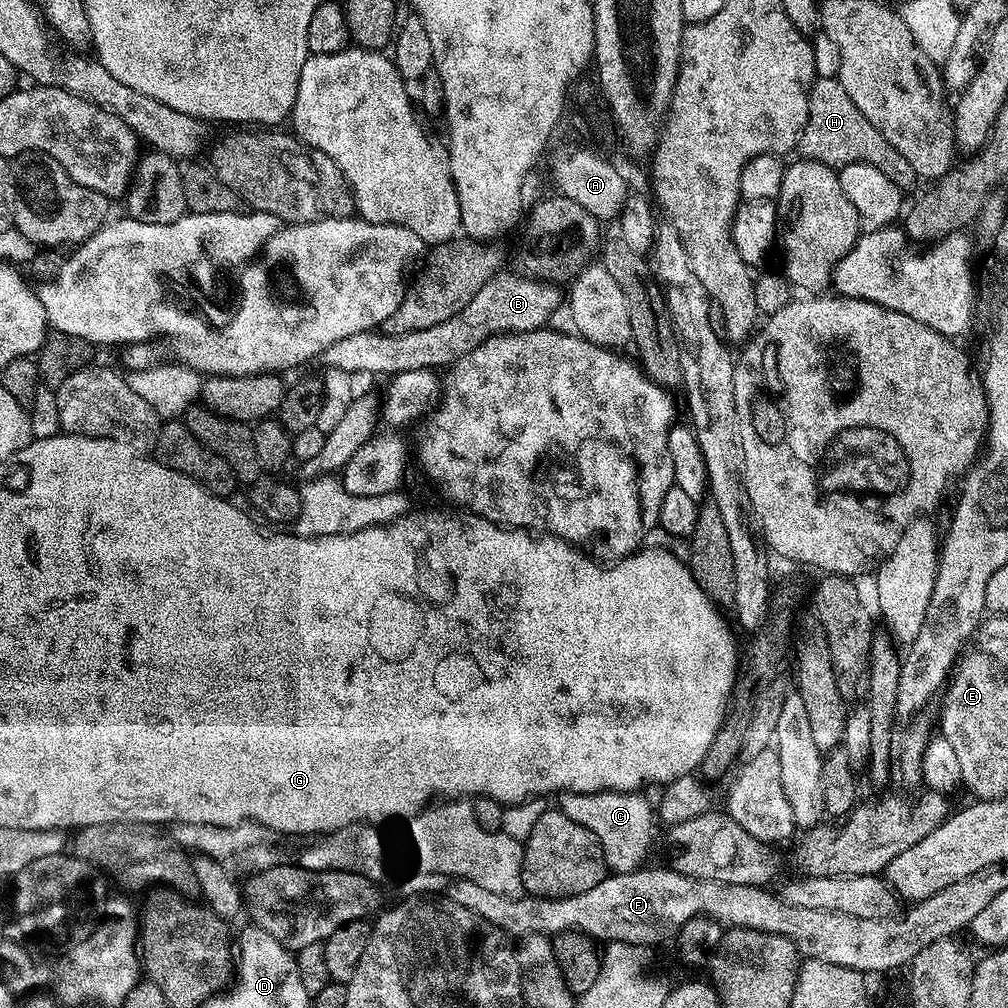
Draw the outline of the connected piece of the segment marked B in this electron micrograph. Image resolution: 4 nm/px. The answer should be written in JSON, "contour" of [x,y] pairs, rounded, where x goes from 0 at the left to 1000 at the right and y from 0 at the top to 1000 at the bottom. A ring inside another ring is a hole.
{"contour":[[[493,272],[486,280],[482,280],[482,284],[478,284],[478,288],[474,288],[474,292],[470,292],[470,297],[458,308],[454,308],[454,312],[450,312],[450,315],[442,315],[442,319],[435,319],[435,323],[427,323],[424,327],[411,327],[407,331],[395,331],[390,333],[389,330],[380,327],[370,327],[367,329],[356,329],[355,331],[346,331],[343,335],[335,335],[335,339],[331,339],[326,345],[320,346],[319,358],[322,366],[335,365],[346,371],[354,371],[353,369],[366,369],[369,373],[381,373],[380,375],[388,375],[395,372],[396,369],[403,367],[419,367],[420,365],[428,365],[430,367],[439,366],[441,363],[447,363],[452,360],[454,355],[458,355],[462,351],[466,351],[466,347],[470,347],[470,343],[474,343],[478,339],[482,339],[487,333],[498,333],[501,329],[528,329],[531,325],[539,325],[545,320],[544,316],[551,312],[552,309],[557,309],[558,306],[558,290],[555,290],[553,283],[548,280],[541,280],[531,276],[525,276],[523,273],[515,272],[516,274],[500,274],[501,272]]]}

